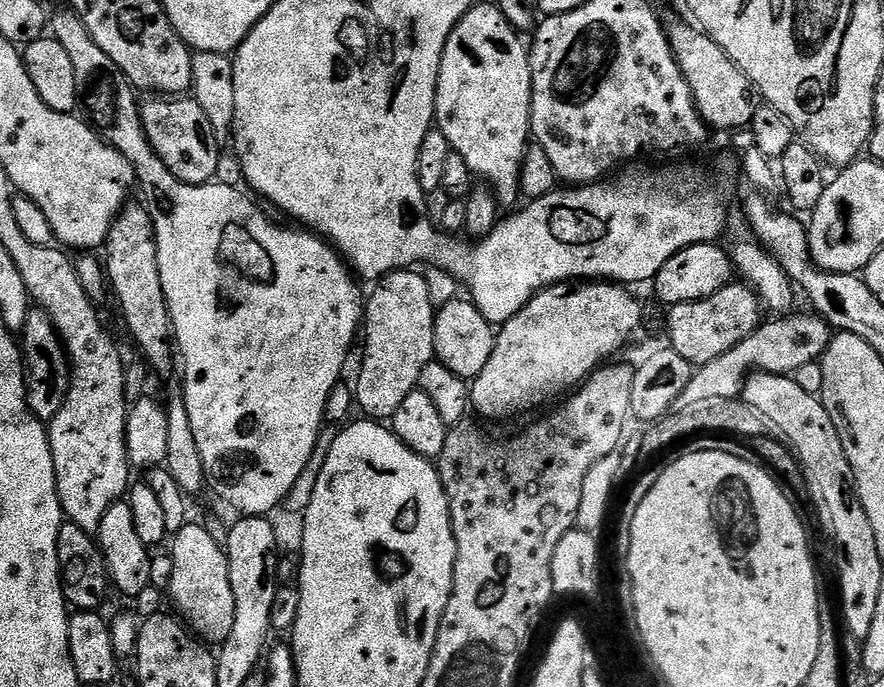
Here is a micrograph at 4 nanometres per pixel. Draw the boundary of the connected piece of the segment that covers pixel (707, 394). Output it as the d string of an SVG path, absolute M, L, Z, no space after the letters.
M807 314L808 316L792 316L785 315L783 318L772 318L772 321L761 323L760 327L754 330L754 334L750 334L748 338L742 342L738 342L736 346L730 350L726 350L724 354L718 358L714 358L710 362L699 365L693 371L688 385L682 390L678 399L676 399L675 407L683 410L698 406L698 402L706 402L714 398L726 398L727 400L735 400L741 395L744 381L753 370L757 372L772 372L776 376L787 376L795 374L798 366L806 366L806 362L811 360L819 361L828 349L830 339L830 325L825 320L821 320L815 314Z

